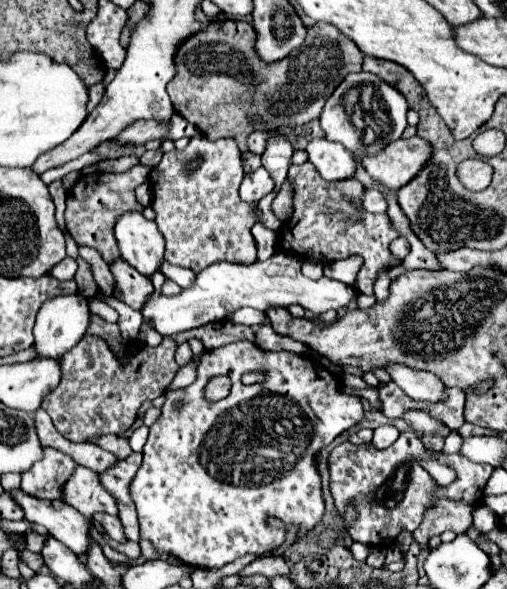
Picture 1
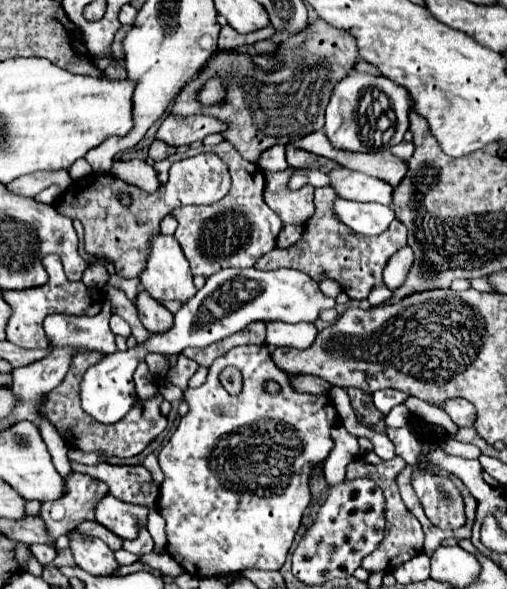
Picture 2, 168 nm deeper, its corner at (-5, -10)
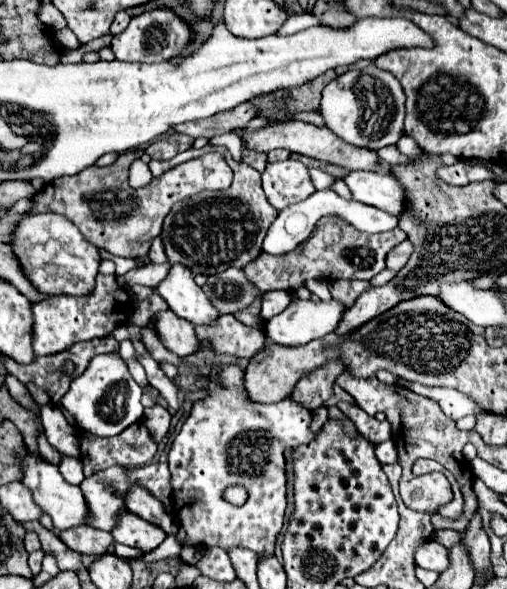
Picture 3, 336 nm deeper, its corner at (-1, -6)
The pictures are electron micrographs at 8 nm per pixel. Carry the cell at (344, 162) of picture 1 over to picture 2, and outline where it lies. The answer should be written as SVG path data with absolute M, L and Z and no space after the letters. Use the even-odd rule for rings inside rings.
M338 167L328 173L330 187L336 191L338 197L350 201L378 201L390 205L392 201L392 187L382 179L374 179L370 175Z

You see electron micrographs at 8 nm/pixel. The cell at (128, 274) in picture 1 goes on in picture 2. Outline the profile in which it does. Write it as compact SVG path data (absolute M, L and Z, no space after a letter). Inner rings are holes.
M140 291L134 303L138 309L140 321L148 331L164 331L166 327L170 327L174 315L160 301L148 295L148 291Z

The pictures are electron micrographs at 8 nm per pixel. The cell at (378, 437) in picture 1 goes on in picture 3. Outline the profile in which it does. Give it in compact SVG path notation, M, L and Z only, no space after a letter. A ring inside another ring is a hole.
M384 441L376 445L376 455L380 459L380 463L396 463L398 455L396 455L396 447L392 441Z

